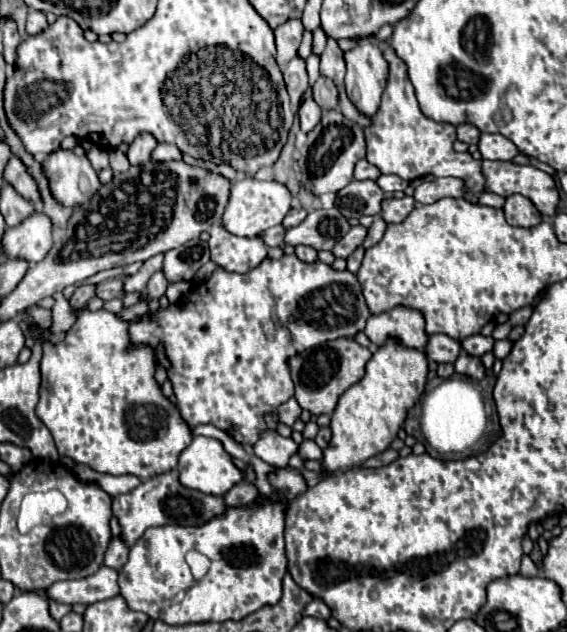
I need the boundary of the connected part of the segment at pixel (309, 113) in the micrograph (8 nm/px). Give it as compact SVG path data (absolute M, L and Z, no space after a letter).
M305 98L301 108L299 108L299 122L301 130L309 132L317 122L321 120L321 108L313 102L313 98Z

